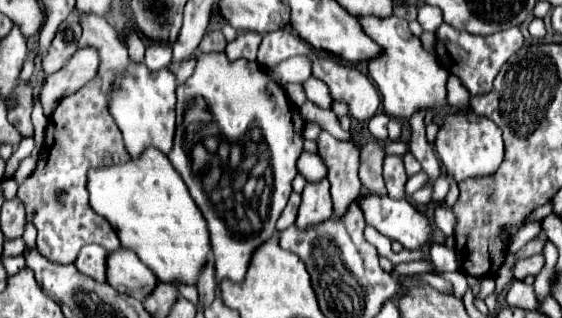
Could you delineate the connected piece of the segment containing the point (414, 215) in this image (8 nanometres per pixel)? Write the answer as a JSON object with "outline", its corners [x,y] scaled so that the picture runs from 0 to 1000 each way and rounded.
{"outline":[[[651,604],[641,654],[651,704],[665,711],[694,755],[712,761],[722,786],[747,786],[769,761],[769,698],[726,629],[701,629],[694,616]]]}

